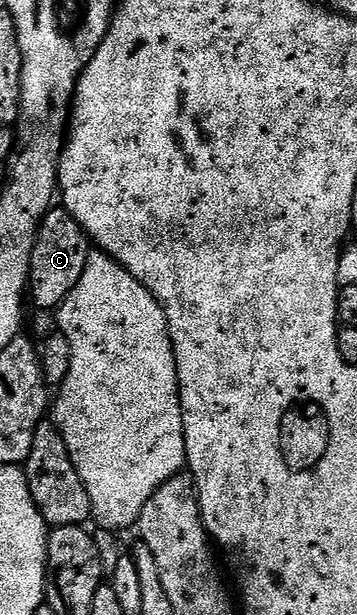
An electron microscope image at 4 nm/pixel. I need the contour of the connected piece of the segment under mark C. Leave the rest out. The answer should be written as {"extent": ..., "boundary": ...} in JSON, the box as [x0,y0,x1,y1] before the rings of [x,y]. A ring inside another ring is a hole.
{"extent":[30,206,90,310],"boundary":[[[62,206],[49,208],[48,213],[40,219],[36,231],[36,241],[32,251],[30,266],[30,300],[40,308],[55,310],[62,302],[66,302],[66,294],[78,286],[82,278],[82,270],[86,270],[86,258],[90,251],[90,241],[82,226],[74,222],[74,218]]]}

